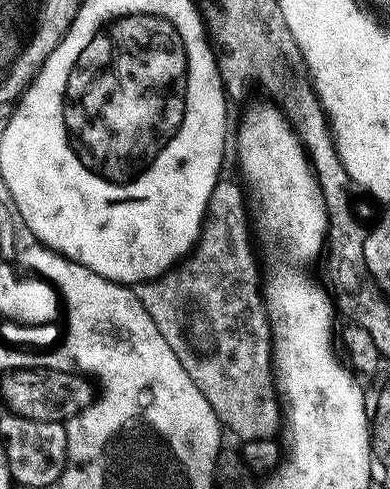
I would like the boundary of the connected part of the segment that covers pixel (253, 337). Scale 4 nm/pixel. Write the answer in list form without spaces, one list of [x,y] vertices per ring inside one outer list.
[[[218,180],[211,192],[209,203],[205,209],[205,218],[201,221],[201,235],[197,238],[192,250],[161,277],[153,279],[152,282],[144,283],[140,287],[139,293],[141,303],[147,308],[151,320],[155,320],[159,332],[163,332],[163,340],[167,340],[167,344],[171,344],[171,352],[175,352],[179,364],[183,364],[183,368],[187,368],[187,376],[191,376],[191,380],[195,380],[199,392],[203,392],[203,396],[207,396],[207,404],[211,404],[211,408],[217,414],[217,419],[221,421],[222,427],[228,433],[230,430],[231,433],[238,434],[238,439],[241,440],[247,438],[273,438],[276,435],[276,430],[277,433],[279,430],[279,395],[273,373],[273,340],[269,333],[269,315],[265,312],[263,278],[259,270],[257,274],[257,258],[253,255],[252,244],[249,243],[249,234],[251,238],[251,214],[250,211],[249,214],[245,211],[245,202],[247,206],[246,191],[240,181],[237,181],[238,183],[225,181]]]

